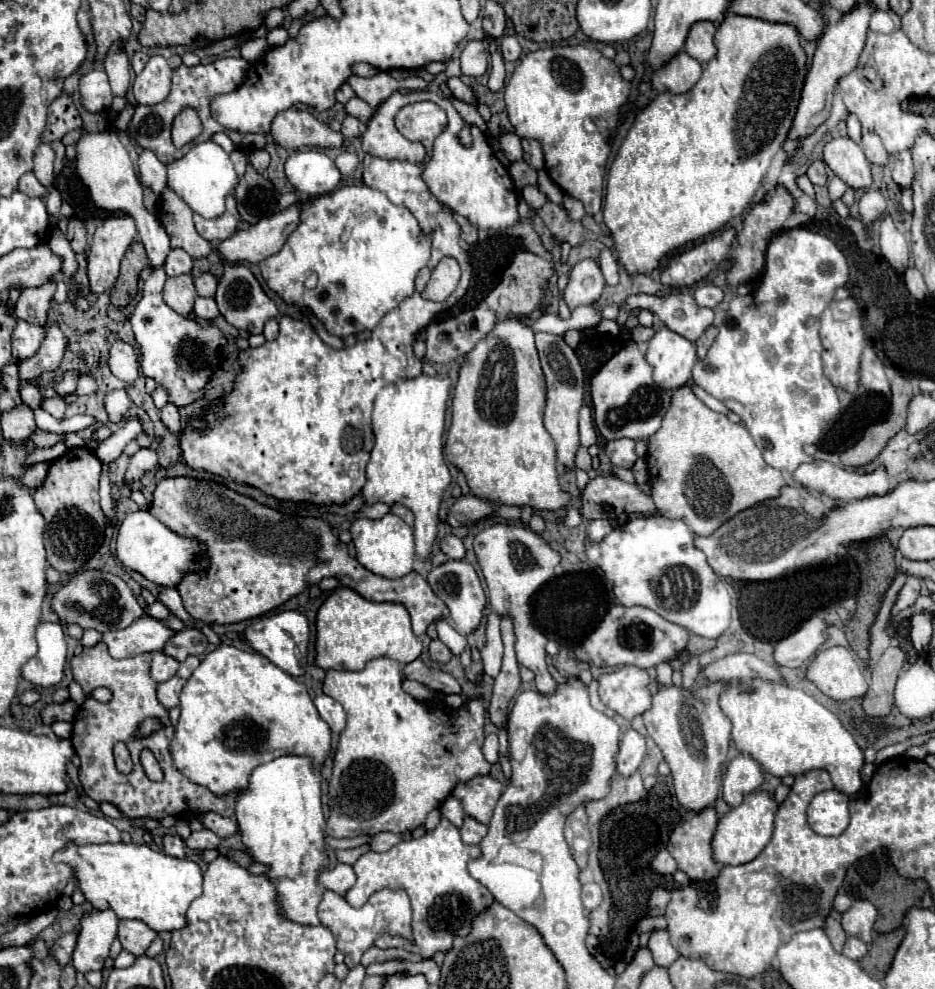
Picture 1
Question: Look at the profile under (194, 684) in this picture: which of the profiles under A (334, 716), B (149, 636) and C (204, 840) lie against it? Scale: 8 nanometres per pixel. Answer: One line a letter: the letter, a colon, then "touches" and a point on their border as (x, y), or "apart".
A: touches (321, 717)
B: apart
C: apart

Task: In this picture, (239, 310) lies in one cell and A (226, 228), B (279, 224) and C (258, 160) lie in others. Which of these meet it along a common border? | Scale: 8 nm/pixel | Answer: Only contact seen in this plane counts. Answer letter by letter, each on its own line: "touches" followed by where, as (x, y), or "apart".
A: apart
B: touches (234, 263)
C: apart

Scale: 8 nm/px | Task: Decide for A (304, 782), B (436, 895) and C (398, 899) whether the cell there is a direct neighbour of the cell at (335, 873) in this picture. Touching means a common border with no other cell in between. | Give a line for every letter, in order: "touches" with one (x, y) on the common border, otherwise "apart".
A: touches (318, 876)
B: touches (355, 881)
C: touches (333, 892)

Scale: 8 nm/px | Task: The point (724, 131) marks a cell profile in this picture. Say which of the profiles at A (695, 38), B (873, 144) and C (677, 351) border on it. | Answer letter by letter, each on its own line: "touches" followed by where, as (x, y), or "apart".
A: touches (715, 47)
B: apart
C: apart

